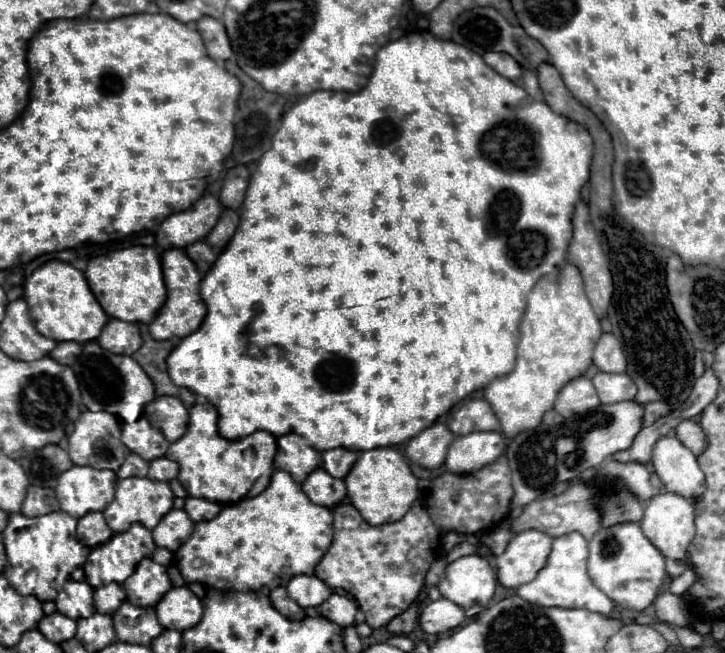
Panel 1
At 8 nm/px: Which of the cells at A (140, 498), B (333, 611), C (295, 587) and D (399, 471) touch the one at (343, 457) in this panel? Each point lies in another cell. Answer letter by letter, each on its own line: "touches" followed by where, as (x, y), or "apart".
A: apart
B: apart
C: apart
D: touches (352, 465)

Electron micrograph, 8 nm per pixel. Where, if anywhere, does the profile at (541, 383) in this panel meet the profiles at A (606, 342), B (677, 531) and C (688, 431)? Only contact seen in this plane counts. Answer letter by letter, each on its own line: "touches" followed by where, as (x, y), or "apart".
A: touches (593, 349)
B: apart
C: apart

